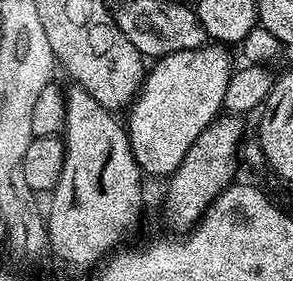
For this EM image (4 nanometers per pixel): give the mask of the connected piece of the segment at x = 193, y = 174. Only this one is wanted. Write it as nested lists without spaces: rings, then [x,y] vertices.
[[[238,116],[215,118],[204,132],[200,132],[200,136],[196,136],[182,163],[169,175],[170,187],[162,202],[162,214],[168,225],[178,229],[175,231],[186,232],[197,226],[216,196],[223,194],[235,181],[234,173],[238,170],[238,162],[240,166],[240,151],[244,145],[242,122],[243,119]]]

